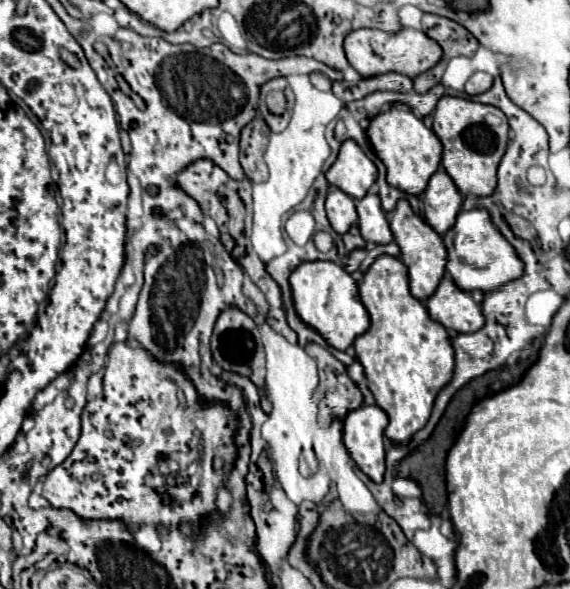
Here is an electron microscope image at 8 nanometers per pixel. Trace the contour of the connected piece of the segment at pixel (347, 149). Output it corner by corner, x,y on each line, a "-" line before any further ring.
349,139
341,145
337,161
329,167
325,177
329,185
341,189
353,199
361,199
375,183
377,167
373,165
373,161
367,159
361,147

